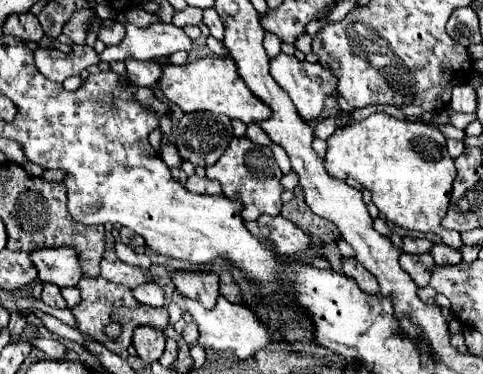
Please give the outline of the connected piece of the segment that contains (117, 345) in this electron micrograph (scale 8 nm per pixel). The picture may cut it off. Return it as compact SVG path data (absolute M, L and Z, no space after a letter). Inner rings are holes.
M83 276L77 284L77 288L81 290L81 302L77 306L71 308L75 320L77 320L77 328L79 332L91 336L93 340L101 342L107 350L119 354L119 356L125 356L127 354L127 348L131 346L131 336L133 336L133 330L137 326L155 326L155 328L165 328L169 326L169 314L165 308L153 308L153 306L145 306L145 304L139 304L133 296L131 296L131 290L125 288L123 284L115 284L115 282L109 282L105 278L97 278L97 280L89 280L87 276ZM109 324L121 324L121 334L117 338L109 338L105 334L105 328Z

